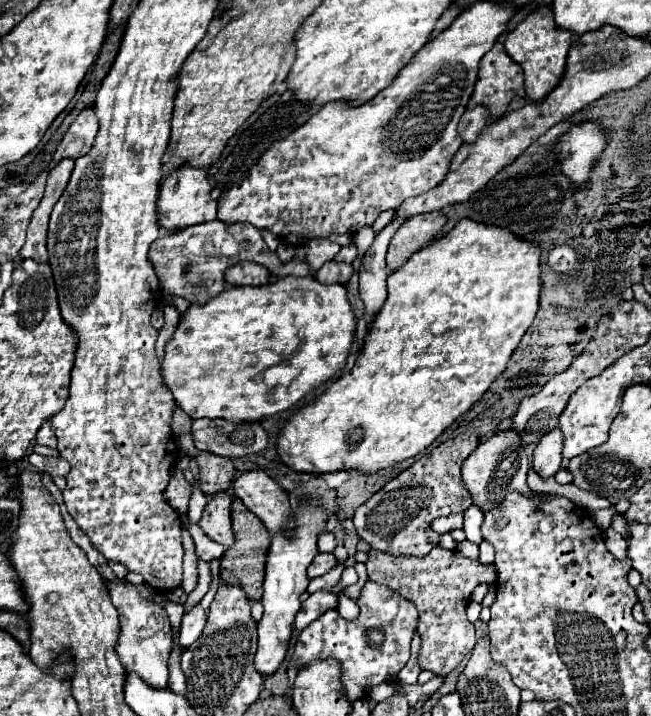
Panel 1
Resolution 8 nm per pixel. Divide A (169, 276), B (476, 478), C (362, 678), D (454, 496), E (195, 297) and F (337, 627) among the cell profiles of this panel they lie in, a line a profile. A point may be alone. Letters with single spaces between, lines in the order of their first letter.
A E
B
C F
D

